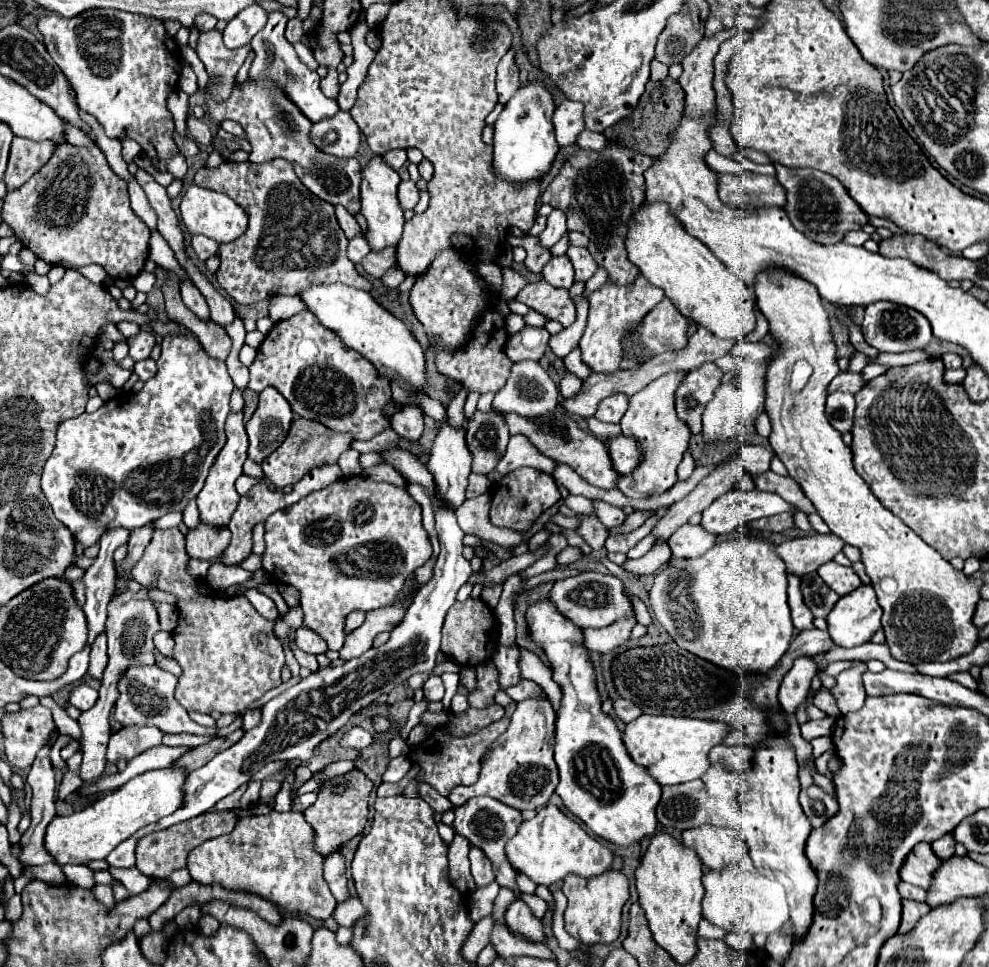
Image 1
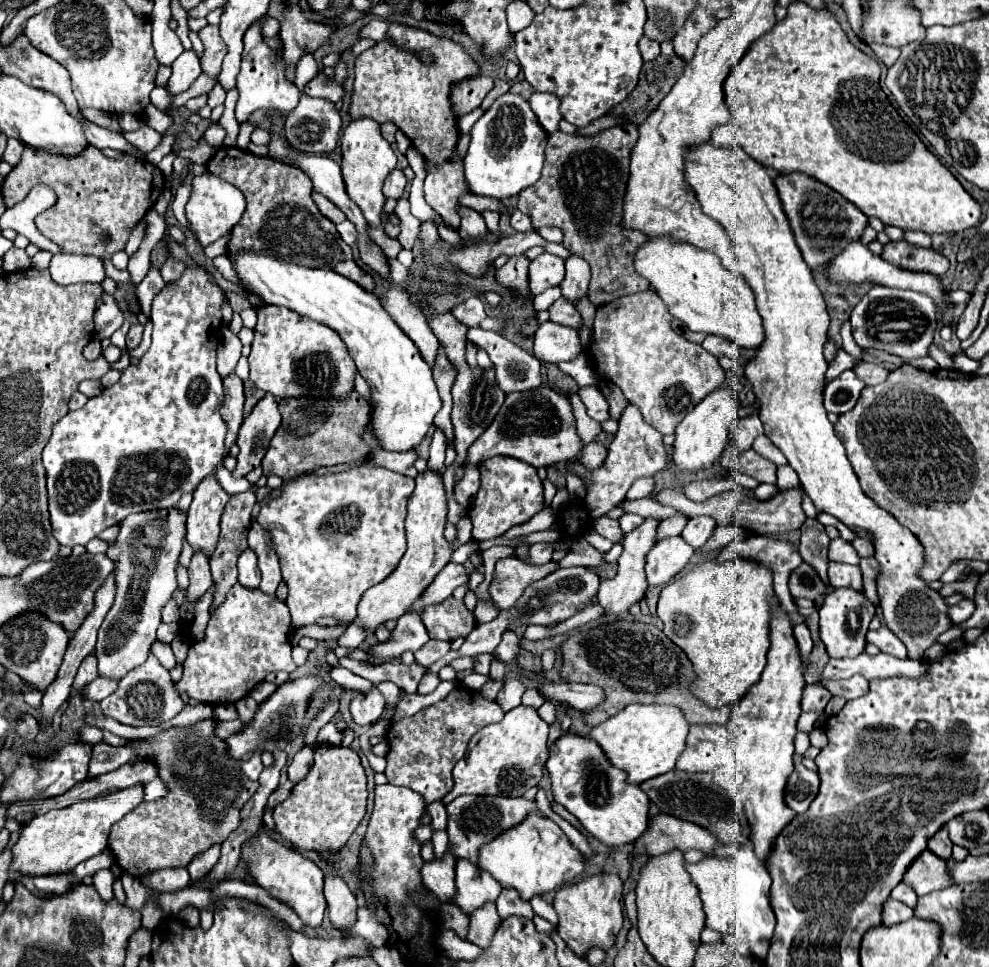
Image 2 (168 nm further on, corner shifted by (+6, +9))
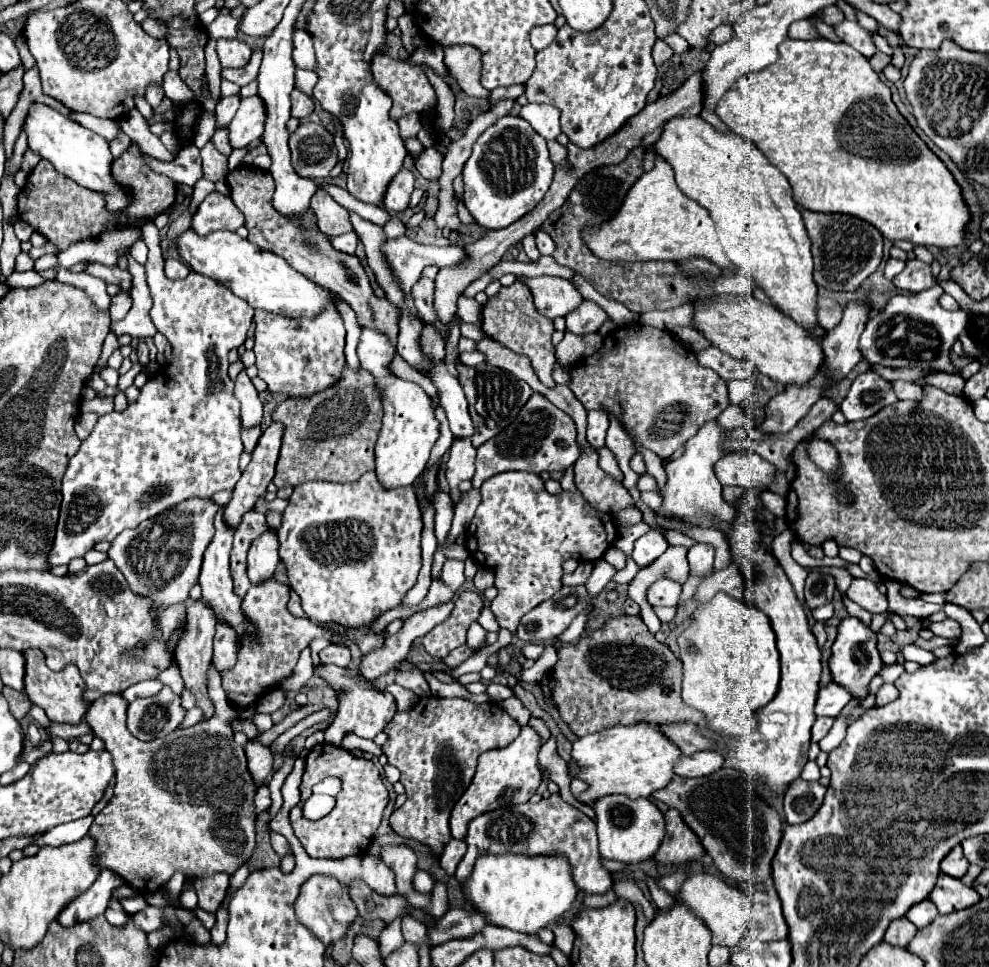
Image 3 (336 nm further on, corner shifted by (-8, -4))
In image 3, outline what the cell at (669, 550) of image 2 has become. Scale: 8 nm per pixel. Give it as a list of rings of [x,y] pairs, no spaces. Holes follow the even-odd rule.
[[[660,579],[648,587],[646,601],[652,607],[674,607],[678,603],[680,591],[682,591],[680,583],[674,583],[670,579]]]

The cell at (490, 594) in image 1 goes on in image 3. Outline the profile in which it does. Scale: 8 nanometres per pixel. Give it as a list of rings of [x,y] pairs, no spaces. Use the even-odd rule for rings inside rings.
[[[480,567],[478,573],[476,573],[476,577],[474,577],[476,589],[478,589],[478,591],[484,591],[484,589],[492,587],[492,583],[494,583],[494,573],[492,573],[488,567]]]

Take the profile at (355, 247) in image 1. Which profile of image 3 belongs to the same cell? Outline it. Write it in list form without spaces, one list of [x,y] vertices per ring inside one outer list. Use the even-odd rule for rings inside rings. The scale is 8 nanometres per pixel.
[[[352,231],[352,233],[346,233],[346,235],[330,237],[330,245],[332,245],[336,251],[354,255],[354,251],[356,251],[356,233]]]

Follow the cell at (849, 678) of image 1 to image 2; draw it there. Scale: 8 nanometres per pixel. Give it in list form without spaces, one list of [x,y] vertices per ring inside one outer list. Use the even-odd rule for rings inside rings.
[[[852,676],[846,680],[820,680],[818,684],[822,684],[830,692],[850,692],[852,700],[868,692],[868,680],[862,676]]]

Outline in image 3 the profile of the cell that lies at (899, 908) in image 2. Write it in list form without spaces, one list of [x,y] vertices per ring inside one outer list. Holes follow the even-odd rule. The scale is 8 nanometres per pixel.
[[[902,917],[902,919],[896,919],[890,923],[890,927],[884,935],[884,941],[894,947],[906,947],[910,943],[910,939],[916,935],[916,931],[918,929],[906,917]]]

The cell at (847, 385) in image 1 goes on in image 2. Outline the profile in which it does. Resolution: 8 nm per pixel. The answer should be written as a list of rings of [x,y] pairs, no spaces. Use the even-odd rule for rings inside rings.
[[[860,362],[852,368],[852,372],[866,384],[866,386],[874,386],[874,384],[880,384],[886,380],[886,374],[888,370],[878,366],[878,364],[872,364],[872,362]]]

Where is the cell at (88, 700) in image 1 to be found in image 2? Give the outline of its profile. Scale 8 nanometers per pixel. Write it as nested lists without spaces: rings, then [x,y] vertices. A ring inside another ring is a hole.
[[[96,678],[92,684],[84,686],[82,694],[84,694],[84,698],[86,698],[86,700],[96,700],[96,702],[100,702],[100,700],[104,700],[106,696],[110,696],[110,694],[112,694],[112,690],[116,690],[116,686],[118,686],[118,682],[116,682],[116,680]]]

